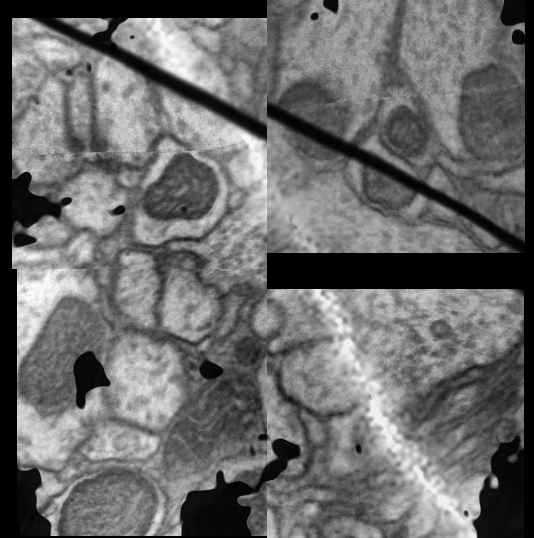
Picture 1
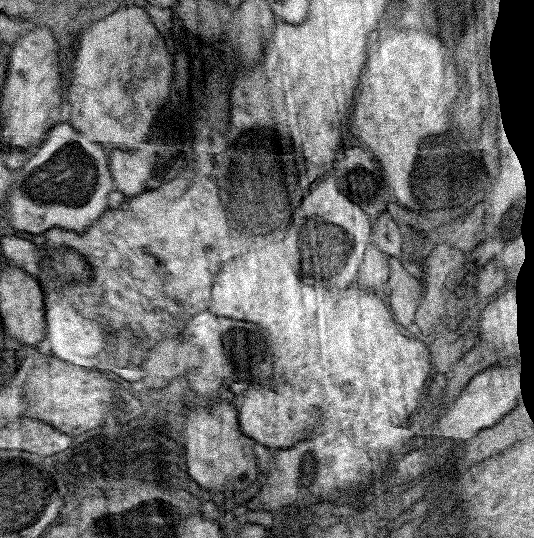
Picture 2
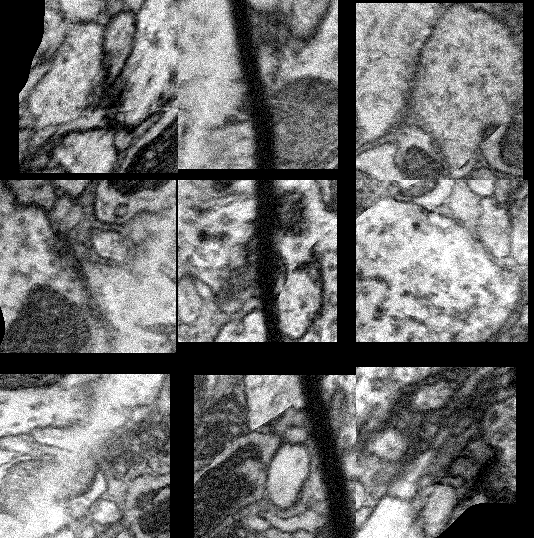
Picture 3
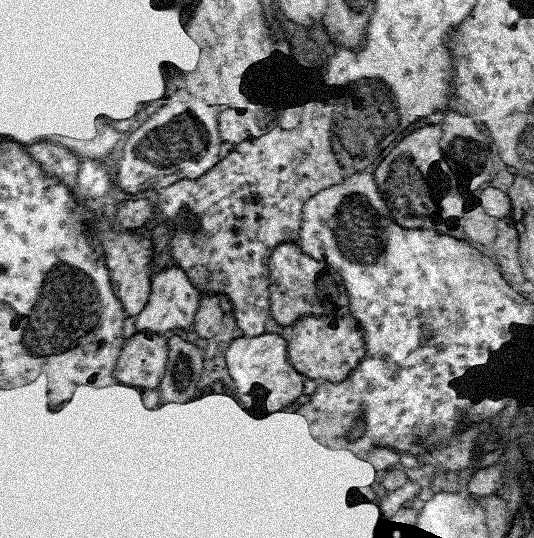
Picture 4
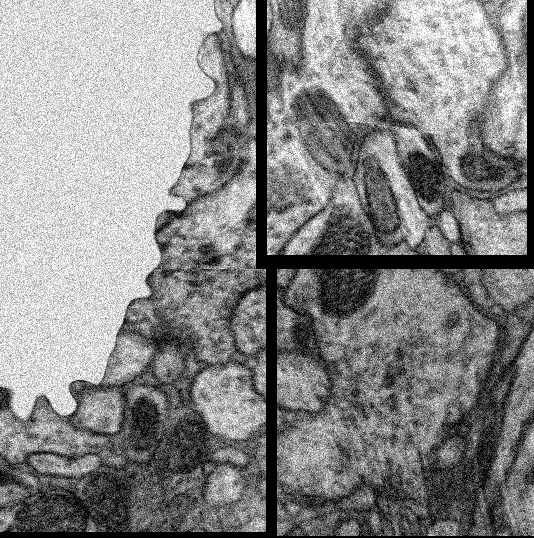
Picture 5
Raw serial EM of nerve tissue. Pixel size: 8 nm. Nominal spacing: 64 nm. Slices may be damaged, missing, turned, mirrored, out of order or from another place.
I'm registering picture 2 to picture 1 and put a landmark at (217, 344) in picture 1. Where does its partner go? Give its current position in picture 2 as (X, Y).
(153, 390)

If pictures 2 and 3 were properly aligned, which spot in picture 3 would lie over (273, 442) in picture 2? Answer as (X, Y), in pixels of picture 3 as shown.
(288, 333)

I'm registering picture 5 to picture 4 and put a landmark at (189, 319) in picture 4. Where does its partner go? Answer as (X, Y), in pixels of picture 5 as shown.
(145, 364)

